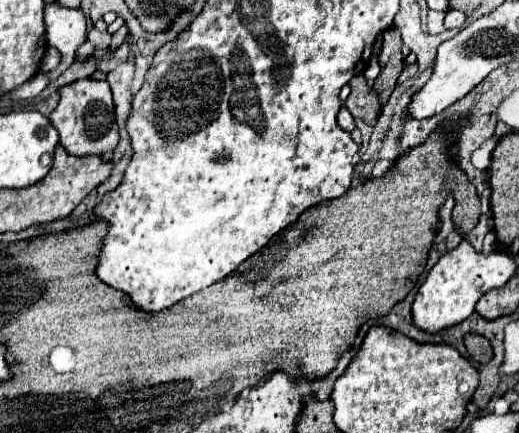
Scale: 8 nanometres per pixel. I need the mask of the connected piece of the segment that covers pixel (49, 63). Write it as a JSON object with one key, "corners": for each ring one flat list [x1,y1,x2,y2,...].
{"corners":[[48,48,46,50,46,56,44,56,44,62,42,62,42,72,50,72,54,66,58,66,60,62,60,52,54,50,54,48]]}

